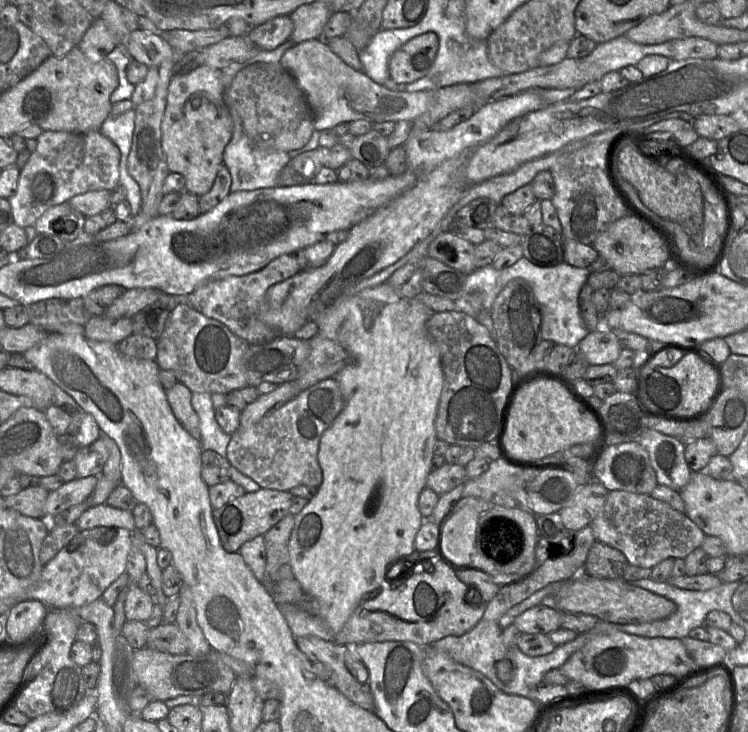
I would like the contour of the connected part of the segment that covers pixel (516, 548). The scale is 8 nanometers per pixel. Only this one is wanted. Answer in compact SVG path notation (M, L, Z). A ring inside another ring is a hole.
M462 497L456 505L466 507L458 512L451 512L443 521L441 530L441 547L443 554L456 564L468 564L470 568L487 573L499 586L521 581L537 566L535 548L540 538L534 513L519 509L506 508L476 497Z

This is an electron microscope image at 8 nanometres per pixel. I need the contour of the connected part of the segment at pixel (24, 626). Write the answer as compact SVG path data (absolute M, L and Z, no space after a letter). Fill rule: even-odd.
M26 600L13 606L8 611L8 619L6 624L8 638L14 641L19 641L30 635L45 620L45 617L49 609L59 609L59 608L48 608L41 601L38 600Z

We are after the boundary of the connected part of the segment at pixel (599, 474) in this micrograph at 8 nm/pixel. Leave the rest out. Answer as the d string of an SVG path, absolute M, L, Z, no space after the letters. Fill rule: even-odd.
M637 441L608 446L594 469L592 469L592 477L601 483L608 492L620 490L650 495L652 490L658 485L649 455Z

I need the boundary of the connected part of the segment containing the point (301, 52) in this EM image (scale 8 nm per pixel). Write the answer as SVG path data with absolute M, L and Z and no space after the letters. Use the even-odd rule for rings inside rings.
M311 39L287 49L280 60L281 66L295 79L313 112L315 130L332 129L339 123L366 120L372 124L384 121L413 122L430 105L433 91L408 92L405 85L389 89L377 84L364 72L356 71L338 57L323 39Z

